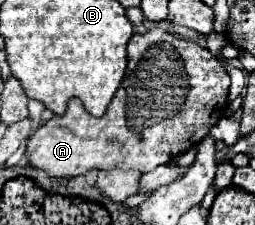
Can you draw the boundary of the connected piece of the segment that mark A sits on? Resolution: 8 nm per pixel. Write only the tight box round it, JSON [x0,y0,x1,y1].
[26,27,230,179]

